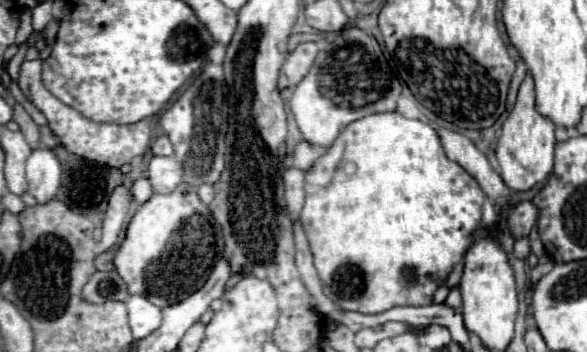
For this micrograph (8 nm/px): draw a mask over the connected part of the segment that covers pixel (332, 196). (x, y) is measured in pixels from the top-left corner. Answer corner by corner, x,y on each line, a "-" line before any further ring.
383,112
383,114
371,114
365,118
359,118
357,122
351,122
335,140
335,144
327,150
325,156
321,156
305,174
305,210
301,212
301,224
307,232
309,246
313,252
313,262
317,268
317,274
323,282
323,292
329,300
339,304
343,310
353,310
361,314
379,314
393,306
429,306
433,302
435,290
447,280
451,268
463,260
465,252
473,244
473,236
479,230
481,224
481,206
485,200
485,192
477,184
477,180
463,170
457,162
449,160
443,152
441,140
437,130
423,120
411,120
405,118
399,112

